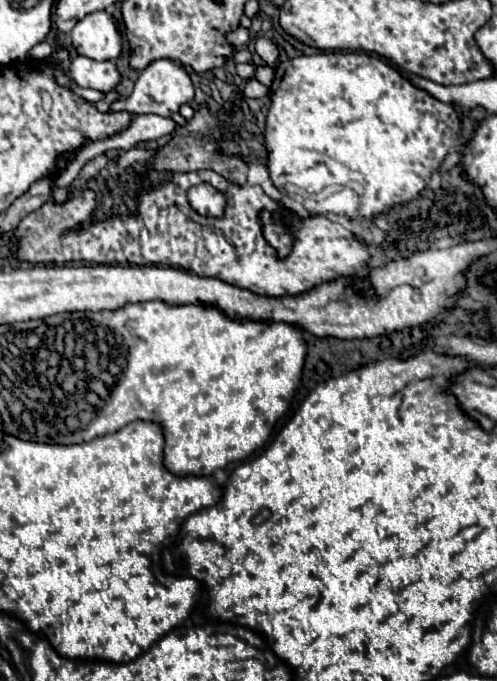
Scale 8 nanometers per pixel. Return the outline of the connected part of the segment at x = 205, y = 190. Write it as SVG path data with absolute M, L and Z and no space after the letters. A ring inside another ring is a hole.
M200 183L188 189L188 203L202 217L224 217L226 195L210 183Z

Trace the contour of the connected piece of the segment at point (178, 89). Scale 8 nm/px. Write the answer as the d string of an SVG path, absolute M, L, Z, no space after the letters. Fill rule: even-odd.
M156 59L152 61L146 69L140 71L136 83L134 83L134 93L126 99L120 101L122 109L128 109L130 113L156 113L162 117L170 117L172 113L178 111L180 105L190 103L194 99L194 85L184 69L184 65L174 63L170 59Z

